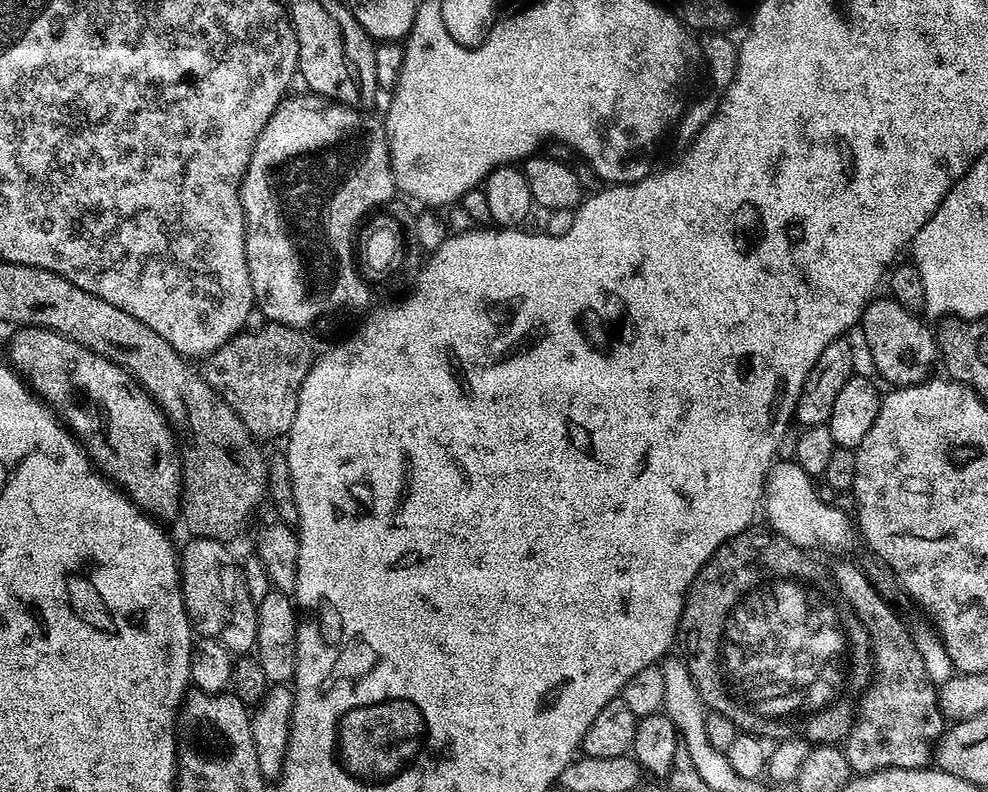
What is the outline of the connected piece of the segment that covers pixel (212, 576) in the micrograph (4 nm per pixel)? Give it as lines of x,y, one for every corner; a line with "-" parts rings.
199,538
189,541
178,558
188,621
203,639
217,640
233,654
251,653
256,646
258,618
256,604
250,598
250,590
246,590
241,561
235,560
221,541

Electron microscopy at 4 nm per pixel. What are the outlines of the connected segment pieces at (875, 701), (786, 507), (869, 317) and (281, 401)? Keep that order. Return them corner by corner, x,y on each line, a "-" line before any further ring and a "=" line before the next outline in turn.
844,564
834,572
834,584
845,601
850,605
855,619
862,625
868,640
871,641
871,659
874,661
874,679
863,695
864,702
858,706
858,715
847,729
848,741
842,744
844,756
853,773
869,776
883,768
922,768
933,759
934,749
946,731
946,717
940,711
938,688
926,674
926,662
918,654
913,633
908,632
900,616
884,601
884,596
852,564
=
781,460
773,463
762,497
762,508
763,511
768,511
767,523
771,531
805,550
812,550
817,544
828,552
850,551
852,543
858,540
858,528
853,517
816,496
816,488
812,484
815,484
813,477
807,476
802,466
793,461
=
890,296
875,297
869,301
861,316
860,327
870,347
877,375
889,385
904,387
927,379
932,360
938,356
938,342
934,332
917,317
=
268,322
258,334
243,331
203,361
204,381
242,418
257,441
287,437
298,410
298,394
314,363
303,331

